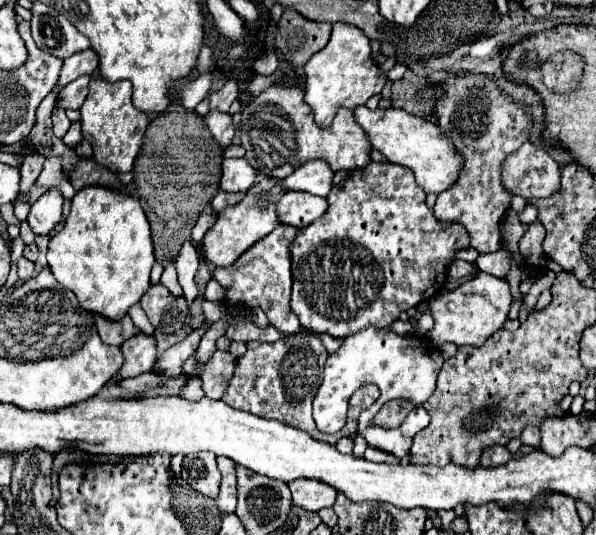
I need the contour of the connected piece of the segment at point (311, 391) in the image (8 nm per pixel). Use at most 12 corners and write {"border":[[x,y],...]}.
{"border":[[310,333],[250,341],[222,401],[334,445],[378,389],[356,389],[348,425],[320,433],[312,401],[328,351]]}

